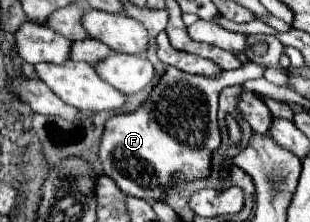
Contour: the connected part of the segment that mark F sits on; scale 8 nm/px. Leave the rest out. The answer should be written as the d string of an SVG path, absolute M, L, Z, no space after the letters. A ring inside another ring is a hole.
M247 61L239 69L223 71L217 79L211 79L211 77L187 75L175 67L167 67L167 73L153 87L151 97L135 113L117 115L107 121L105 133L101 139L101 149L99 149L103 173L109 175L125 195L137 195L139 199L145 199L149 203L167 201L167 189L171 187L171 183L199 181L209 177L211 155L221 145L221 131L217 123L217 97L221 89L227 85L241 85L245 81L259 79L263 77L265 71L267 71L267 65L257 65L253 61Z

